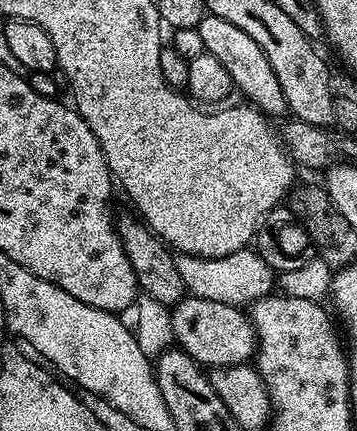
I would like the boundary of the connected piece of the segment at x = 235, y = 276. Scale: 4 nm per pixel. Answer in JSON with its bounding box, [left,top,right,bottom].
[177,248,275,307]

